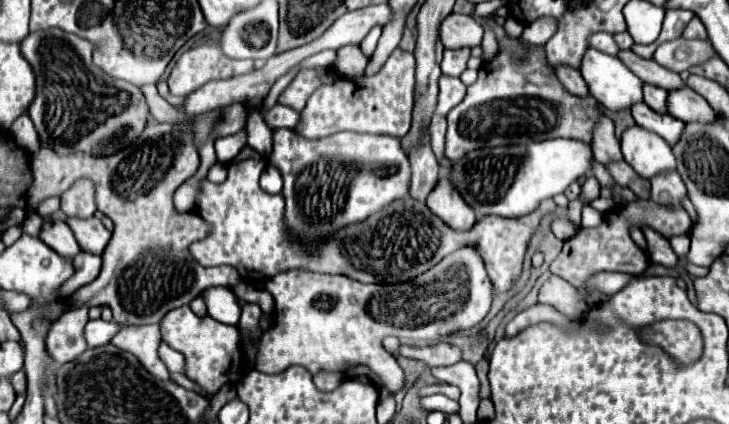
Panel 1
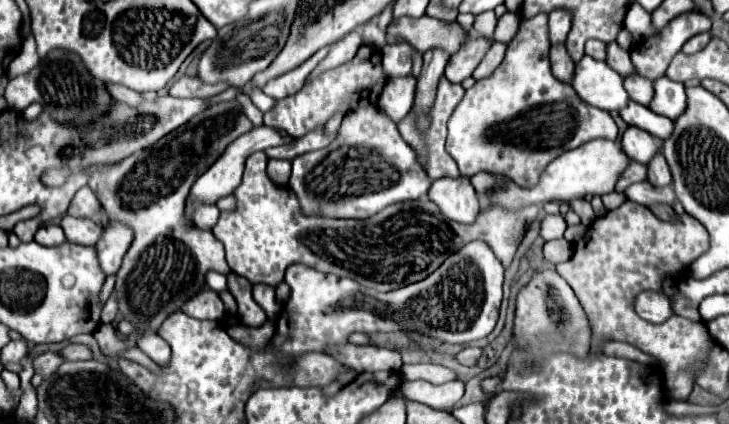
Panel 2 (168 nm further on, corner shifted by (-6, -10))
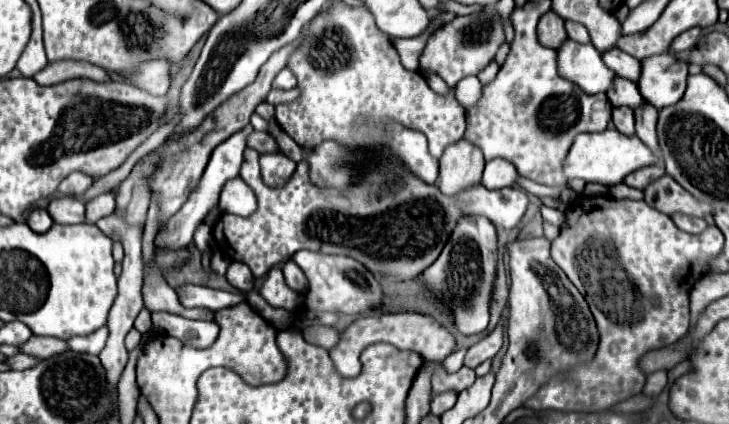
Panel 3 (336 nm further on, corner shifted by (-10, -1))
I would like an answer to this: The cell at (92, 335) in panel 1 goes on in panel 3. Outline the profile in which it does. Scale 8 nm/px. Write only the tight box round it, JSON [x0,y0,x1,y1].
[18,335,68,359]

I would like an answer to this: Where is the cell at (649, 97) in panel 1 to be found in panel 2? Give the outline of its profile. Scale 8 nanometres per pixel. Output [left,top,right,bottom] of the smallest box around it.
[626,76,654,106]

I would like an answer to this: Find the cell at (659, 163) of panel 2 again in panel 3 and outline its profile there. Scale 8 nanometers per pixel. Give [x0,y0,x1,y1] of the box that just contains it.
[634,103,660,157]

